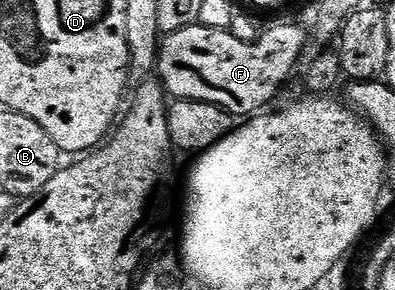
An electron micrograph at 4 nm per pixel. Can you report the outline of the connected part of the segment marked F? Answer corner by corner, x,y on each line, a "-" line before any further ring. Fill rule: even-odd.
199,22
191,28
171,32
161,41
160,51
157,53
156,72
171,97
179,100
203,100
225,108
235,118
250,118
265,109
262,107
281,90
282,83
293,74
294,68
299,67
299,60
307,45
307,31
298,22
278,24
267,32
265,30
254,43
234,38
229,30
206,28

